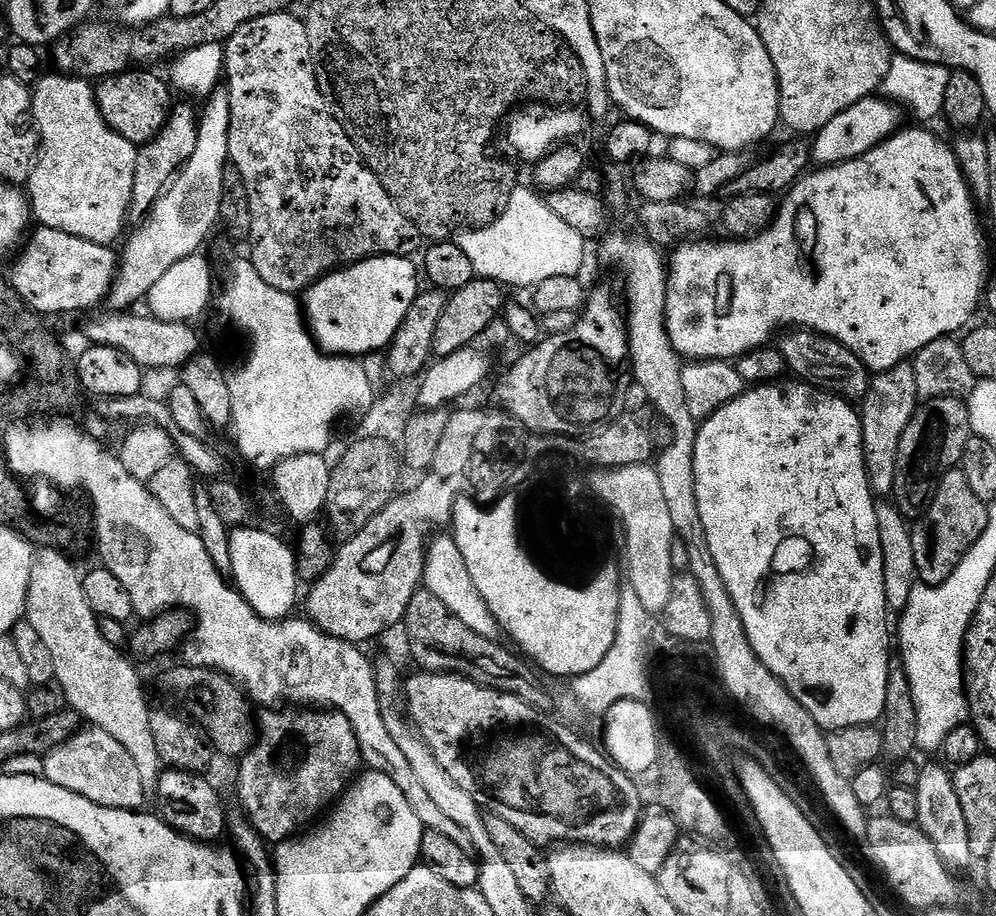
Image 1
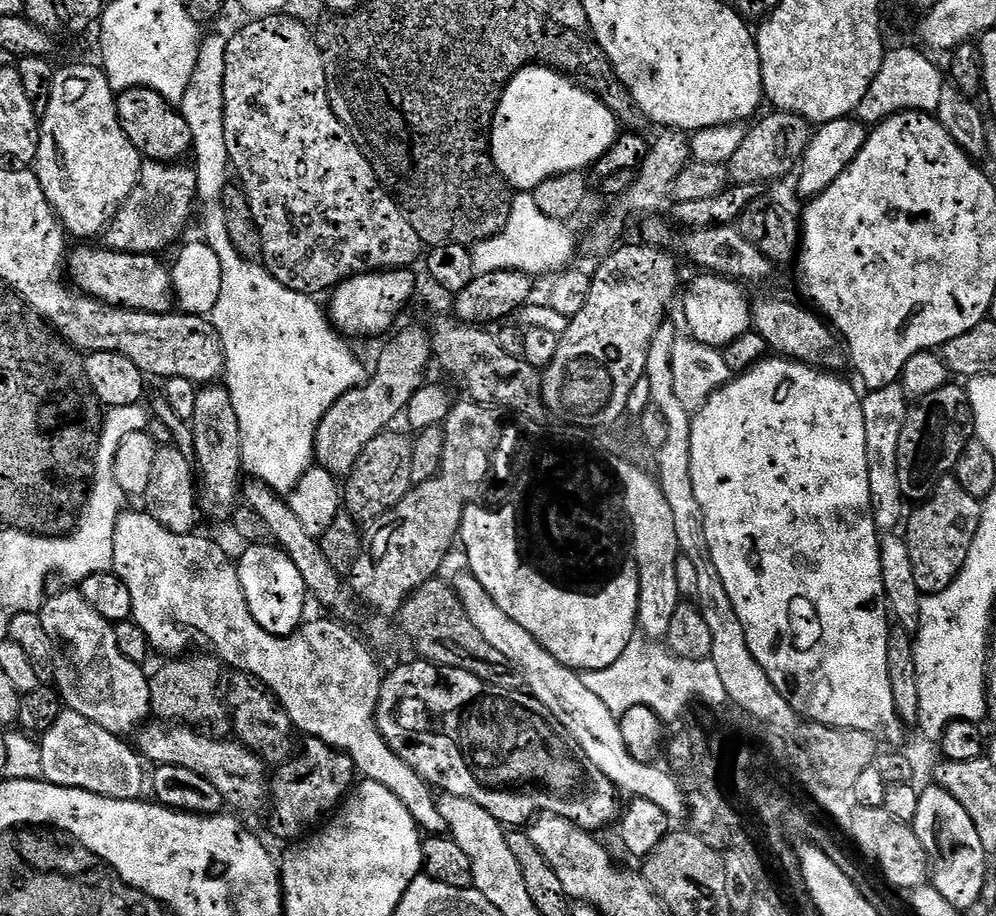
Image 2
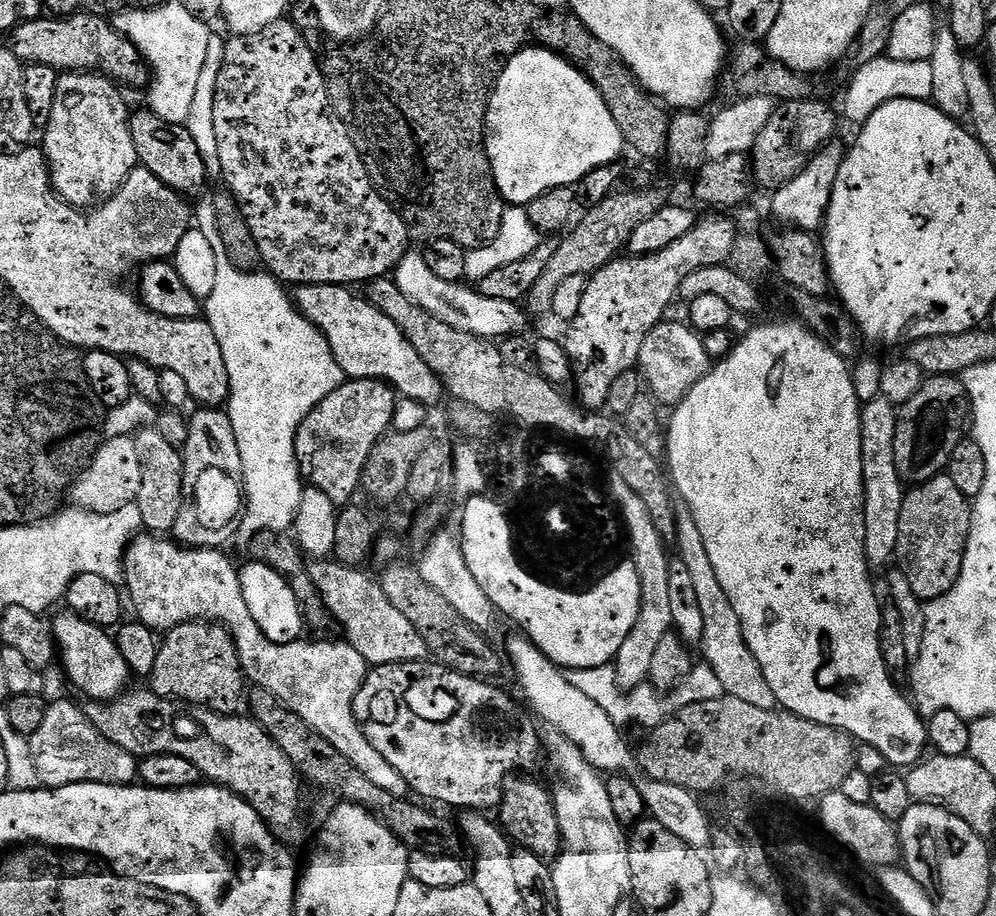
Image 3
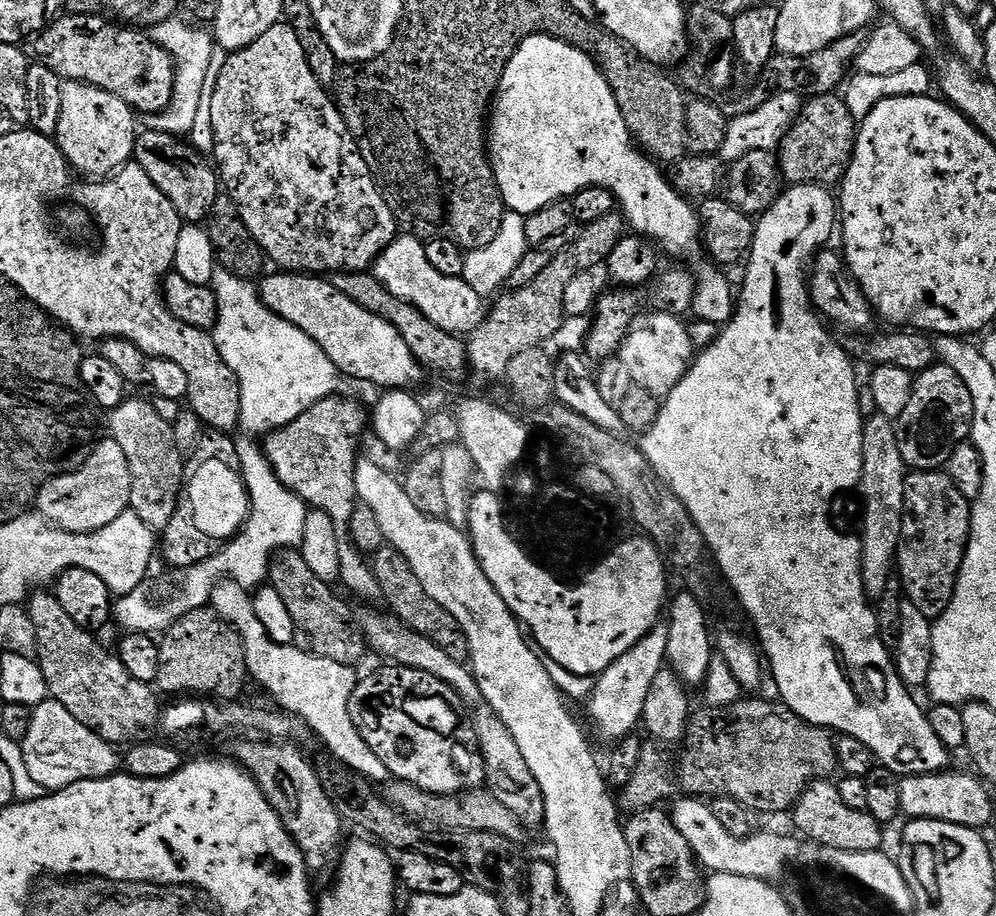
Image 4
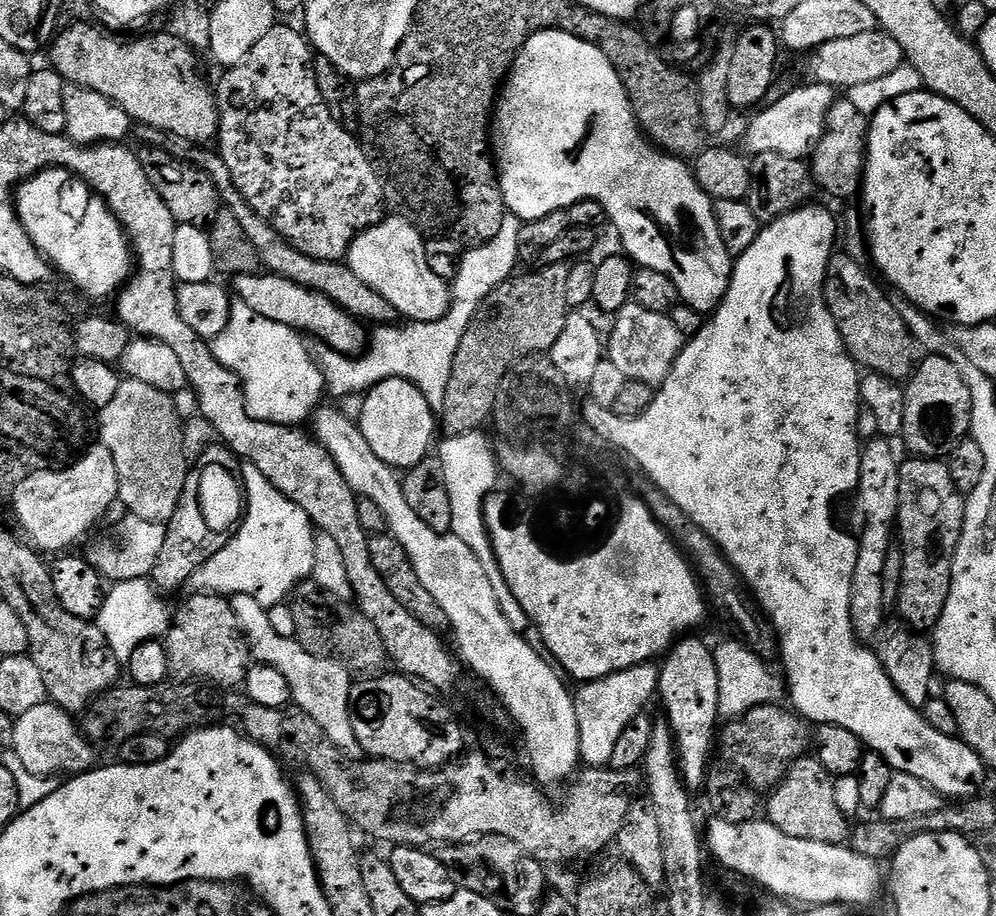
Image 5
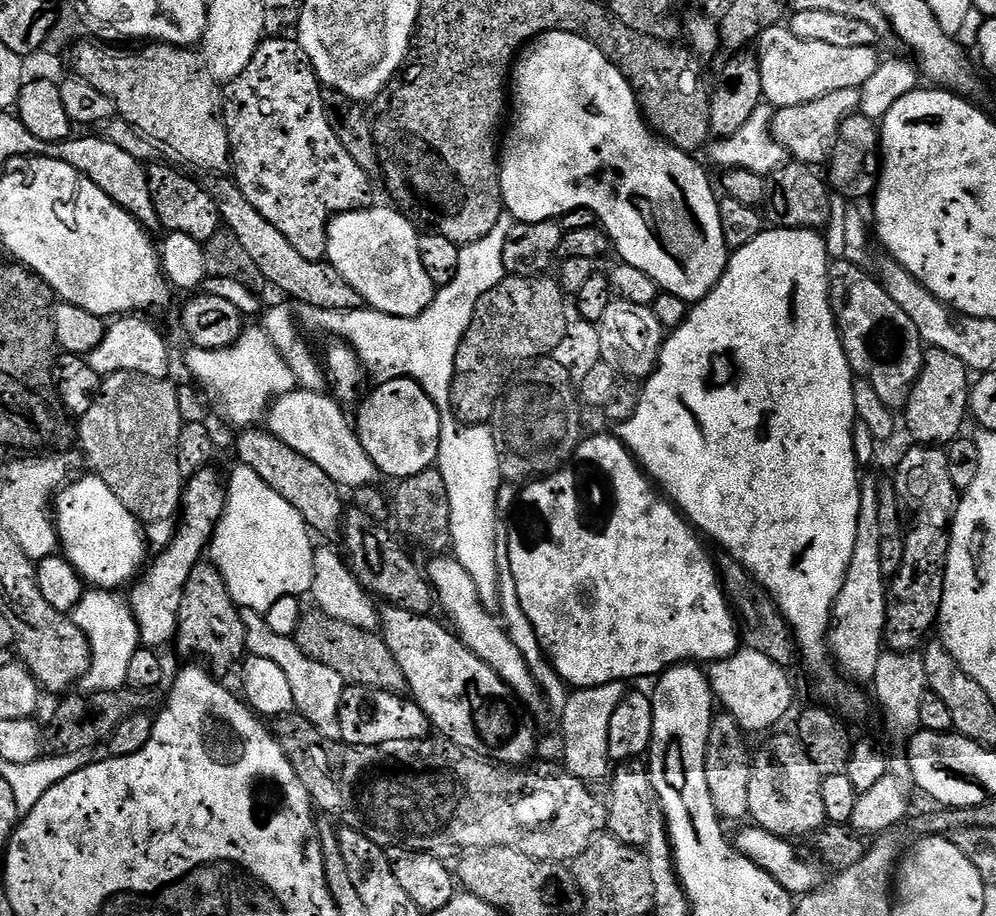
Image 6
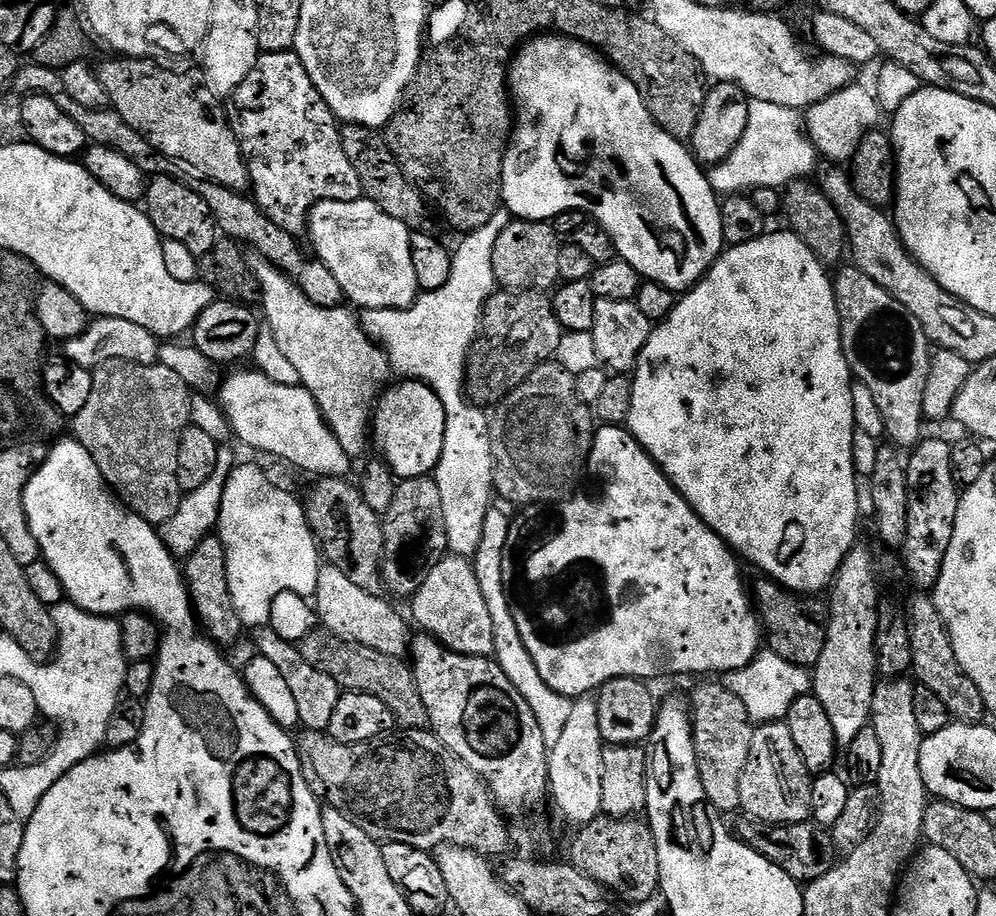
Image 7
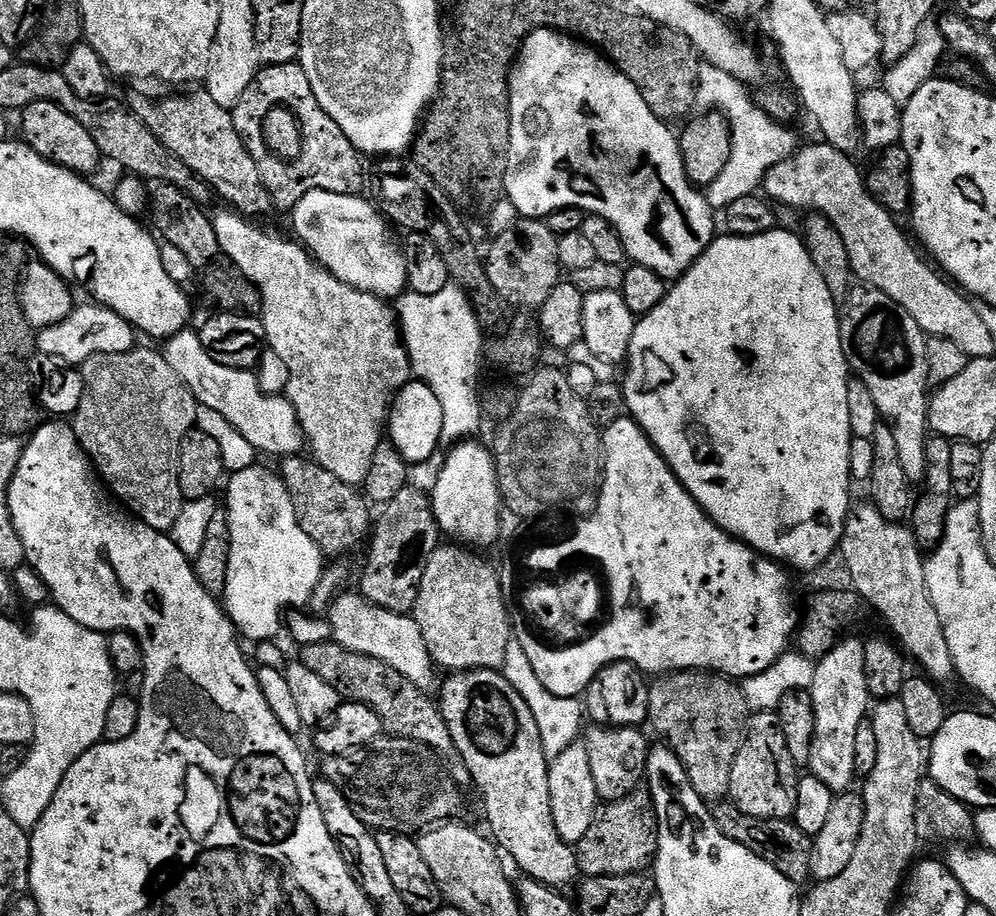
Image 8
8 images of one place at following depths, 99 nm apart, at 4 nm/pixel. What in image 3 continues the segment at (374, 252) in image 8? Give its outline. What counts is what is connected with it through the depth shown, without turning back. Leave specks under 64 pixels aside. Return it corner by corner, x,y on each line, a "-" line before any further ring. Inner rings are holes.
416,250
409,251
408,255
402,258
402,262
397,266
394,279
398,290
410,298
418,306
448,326
454,326
456,330
466,330
466,334
482,336
486,340
495,341
496,336
507,338
525,331
529,317
525,309
515,300
503,300
502,298
486,298
475,287
467,283
446,282
443,278
438,278
430,266
426,266
426,258

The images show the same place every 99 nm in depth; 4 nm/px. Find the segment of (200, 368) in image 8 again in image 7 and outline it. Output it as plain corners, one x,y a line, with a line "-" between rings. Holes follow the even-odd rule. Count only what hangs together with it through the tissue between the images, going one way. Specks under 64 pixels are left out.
255,370
236,372
223,384
224,381
218,388
220,404
224,407
224,412
228,415
228,420
232,423
237,438
246,447
257,448
258,451
265,452
268,456
276,455
278,459
285,460
286,463
293,464
294,467
301,468
304,472
313,472
313,477
316,478
325,476
344,478
349,475
350,457
346,454
346,450
342,450
338,438
324,421
318,402
314,402
312,395
303,386
282,386

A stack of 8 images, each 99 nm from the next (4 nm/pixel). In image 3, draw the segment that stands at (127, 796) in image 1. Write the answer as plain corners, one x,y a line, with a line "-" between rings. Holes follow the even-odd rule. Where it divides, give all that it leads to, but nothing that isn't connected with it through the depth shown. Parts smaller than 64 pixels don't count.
68,700
49,703
46,710
46,722
31,736
28,745
34,754
34,766
38,766
38,778
45,788
65,788
71,784
132,784
138,776
138,760
122,746
106,739
93,724
88,723
88,716
83,707
71,704

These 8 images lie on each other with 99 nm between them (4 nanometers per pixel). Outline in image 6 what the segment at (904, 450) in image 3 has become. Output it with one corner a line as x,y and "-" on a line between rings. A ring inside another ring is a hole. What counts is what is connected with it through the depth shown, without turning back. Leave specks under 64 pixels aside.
928,348
924,353
924,368
912,388
902,412
902,424
908,427
915,443
920,446
947,446
961,435
964,419
970,416
970,370
962,358
946,354
946,350

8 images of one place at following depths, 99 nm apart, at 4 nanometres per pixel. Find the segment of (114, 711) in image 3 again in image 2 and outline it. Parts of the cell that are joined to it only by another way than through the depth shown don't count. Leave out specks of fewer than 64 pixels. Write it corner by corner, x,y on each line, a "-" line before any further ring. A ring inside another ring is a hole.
148,722
135,733
134,747
149,765
183,766
194,770
222,794
229,809
252,812
266,804
266,765
256,753
235,739
215,740
212,736
199,736
192,726
169,726
164,722

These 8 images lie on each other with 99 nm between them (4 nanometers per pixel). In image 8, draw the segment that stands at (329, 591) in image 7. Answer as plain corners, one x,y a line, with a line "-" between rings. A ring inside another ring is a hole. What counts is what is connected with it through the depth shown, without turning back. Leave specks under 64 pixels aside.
348,590
333,600
326,619
332,627
332,640
346,650
354,650
354,654
366,654
370,658
378,658
378,662
386,662
386,666
398,670
402,678
410,678
410,682
419,688
428,690
432,683
437,683
438,672
432,663
426,638
422,638
422,630
418,630
418,622
411,615
382,610
364,599
359,591

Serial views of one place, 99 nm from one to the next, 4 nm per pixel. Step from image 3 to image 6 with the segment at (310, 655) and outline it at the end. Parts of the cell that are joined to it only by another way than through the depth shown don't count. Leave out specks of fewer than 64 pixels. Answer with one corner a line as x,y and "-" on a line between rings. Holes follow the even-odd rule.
244,610
241,611
240,617
246,629
247,651
258,658
276,662
290,682
295,711
305,716
323,736
339,741
340,707
346,685
338,670
330,670
330,666
322,666
322,662
314,662
314,658
302,654
293,637
274,634
274,630
270,630
267,619
261,613

